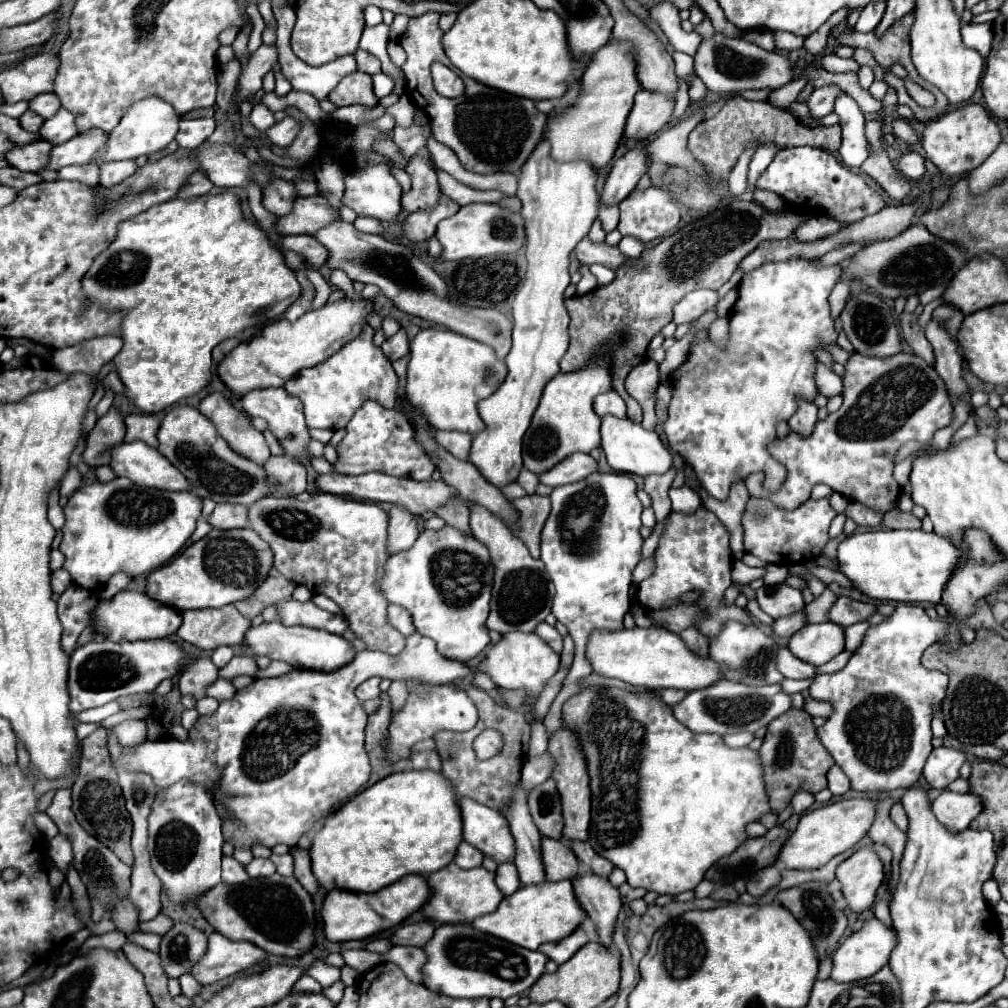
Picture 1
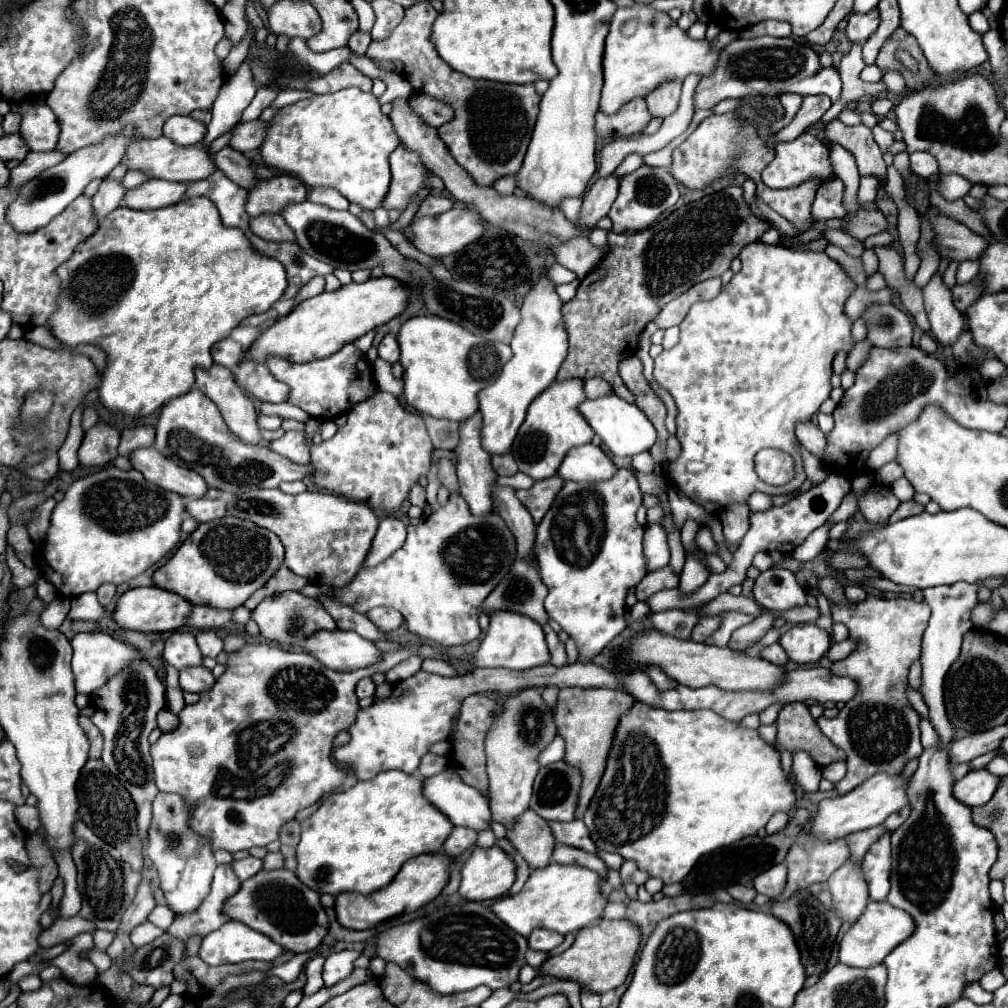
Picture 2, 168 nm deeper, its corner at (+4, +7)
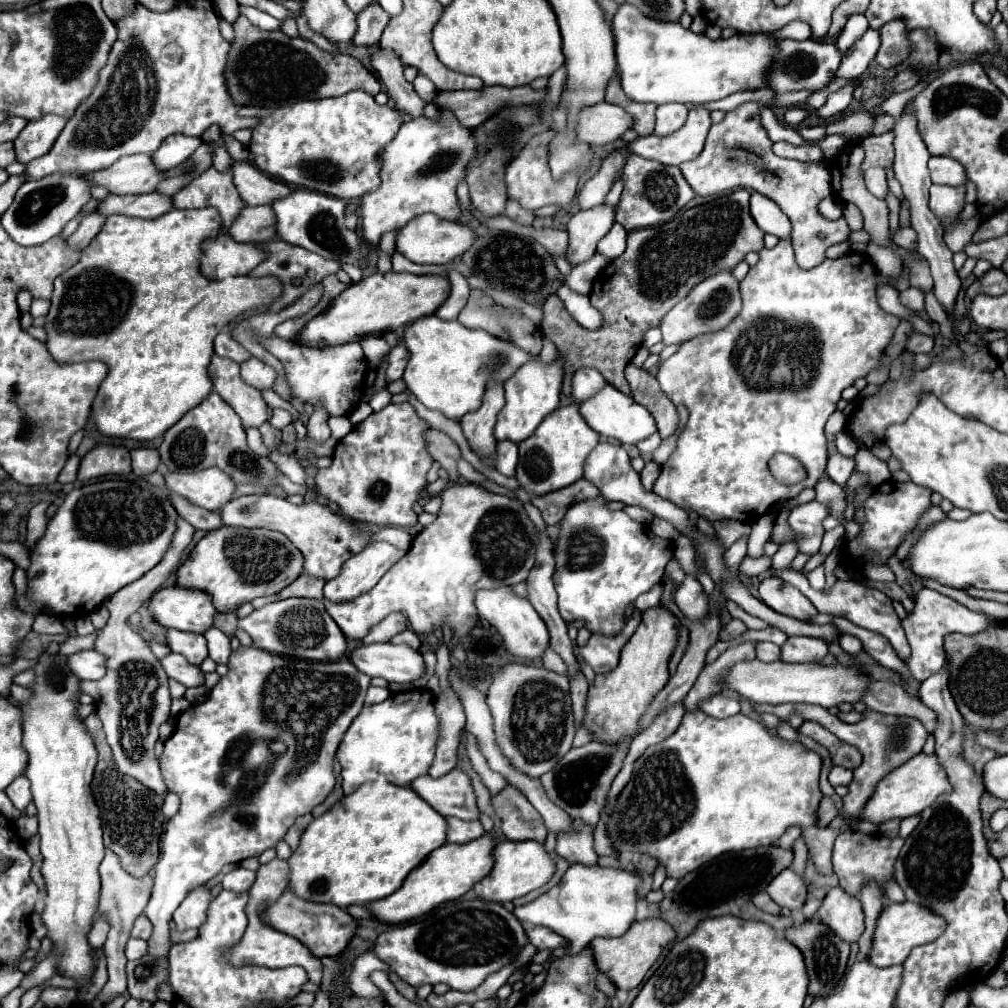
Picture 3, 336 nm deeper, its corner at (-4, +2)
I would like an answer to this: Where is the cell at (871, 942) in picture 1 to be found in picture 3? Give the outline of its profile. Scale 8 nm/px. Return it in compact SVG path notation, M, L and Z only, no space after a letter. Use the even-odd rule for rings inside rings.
M891 903L889 907L883 909L883 913L877 919L877 931L873 935L873 949L869 953L869 963L877 967L891 967L891 965L901 965L909 957L913 947L925 945L933 939L937 939L947 927L947 921L933 913L931 909L919 905L919 903Z

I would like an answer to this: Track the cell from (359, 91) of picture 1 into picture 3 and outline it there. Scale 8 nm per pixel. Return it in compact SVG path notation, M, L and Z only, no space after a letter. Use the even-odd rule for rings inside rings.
M239 15L233 23L235 39L231 43L225 67L225 81L235 105L255 105L277 109L303 99L325 99L361 89L369 95L381 91L377 77L365 69L359 59L343 53L327 53L301 37L287 37L283 31L263 31Z

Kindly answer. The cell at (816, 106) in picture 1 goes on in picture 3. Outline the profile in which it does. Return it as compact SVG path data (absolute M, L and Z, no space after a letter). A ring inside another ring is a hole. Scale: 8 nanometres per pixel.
M847 85L847 87L843 87L843 89L839 89L837 93L829 95L827 103L817 111L817 115L819 115L819 117L833 117L833 115L843 113L843 111L849 107L851 99L853 99L855 87L857 87L857 85Z

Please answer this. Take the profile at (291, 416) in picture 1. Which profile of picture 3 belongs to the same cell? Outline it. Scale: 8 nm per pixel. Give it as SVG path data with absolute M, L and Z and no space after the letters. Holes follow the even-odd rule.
M251 357L251 359L241 363L241 377L243 377L245 383L249 383L249 385L257 387L259 391L263 391L263 389L273 387L277 373L269 365L259 361L257 357Z

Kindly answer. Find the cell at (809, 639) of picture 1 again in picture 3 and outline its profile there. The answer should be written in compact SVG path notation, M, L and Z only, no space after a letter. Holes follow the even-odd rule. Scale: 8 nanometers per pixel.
M789 637L781 647L785 663L819 663L827 655L827 643L813 637Z

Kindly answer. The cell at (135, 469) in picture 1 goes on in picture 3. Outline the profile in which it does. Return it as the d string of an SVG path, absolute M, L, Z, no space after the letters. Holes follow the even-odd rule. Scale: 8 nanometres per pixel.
M211 467L199 473L165 473L167 489L183 495L193 505L207 511L219 511L233 499L237 483L219 467Z

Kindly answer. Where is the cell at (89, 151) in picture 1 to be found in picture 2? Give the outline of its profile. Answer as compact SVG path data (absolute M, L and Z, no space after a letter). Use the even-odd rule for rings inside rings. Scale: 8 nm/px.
M49 150L49 152L29 152L27 158L17 166L13 168L13 180L9 184L23 184L27 182L29 178L35 178L37 174L41 174L43 170L51 168L51 166L57 166L57 162L63 162L67 158L65 152L61 150Z

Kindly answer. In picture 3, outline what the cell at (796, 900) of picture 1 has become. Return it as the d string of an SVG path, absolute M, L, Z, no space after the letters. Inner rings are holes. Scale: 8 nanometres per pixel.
M817 919L805 921L797 927L789 927L785 931L785 939L791 941L803 953L803 959L807 965L807 975L809 975L809 995L811 997L831 995L847 969L849 943L841 943L841 939L837 939L837 935L833 935L829 931L829 927L825 927L823 923L817 923Z

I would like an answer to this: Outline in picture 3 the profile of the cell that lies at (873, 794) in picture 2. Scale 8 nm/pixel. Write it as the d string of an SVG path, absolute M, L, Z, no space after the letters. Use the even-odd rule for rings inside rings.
M917 753L915 757L911 757L909 761L905 761L901 767L897 767L895 771L891 771L889 775L885 775L877 787L873 797L867 801L861 819L869 819L871 823L883 823L887 819L899 817L911 817L921 813L923 809L927 809L929 805L935 803L935 799L943 793L949 793L953 787L947 779L945 769L939 765L937 755L925 755L925 753Z

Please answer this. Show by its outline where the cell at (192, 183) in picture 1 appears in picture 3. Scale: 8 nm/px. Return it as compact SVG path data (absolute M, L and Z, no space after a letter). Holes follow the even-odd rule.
M147 193L147 195L107 195L99 207L97 213L103 217L109 215L125 215L125 217L141 217L141 219L153 219L157 215L163 215L171 209L171 199L167 195L159 193Z

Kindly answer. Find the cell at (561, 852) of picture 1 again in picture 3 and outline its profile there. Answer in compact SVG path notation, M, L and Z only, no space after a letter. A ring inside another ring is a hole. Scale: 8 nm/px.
M507 785L497 795L491 795L491 807L495 815L501 819L501 831L507 839L537 839L541 843L545 841L547 829L543 825L541 815L513 785Z

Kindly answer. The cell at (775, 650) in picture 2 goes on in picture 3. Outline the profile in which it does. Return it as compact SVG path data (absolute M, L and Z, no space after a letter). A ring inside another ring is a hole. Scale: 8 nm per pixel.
M757 643L755 653L757 653L757 659L761 659L765 663L779 659L779 647L775 643Z

